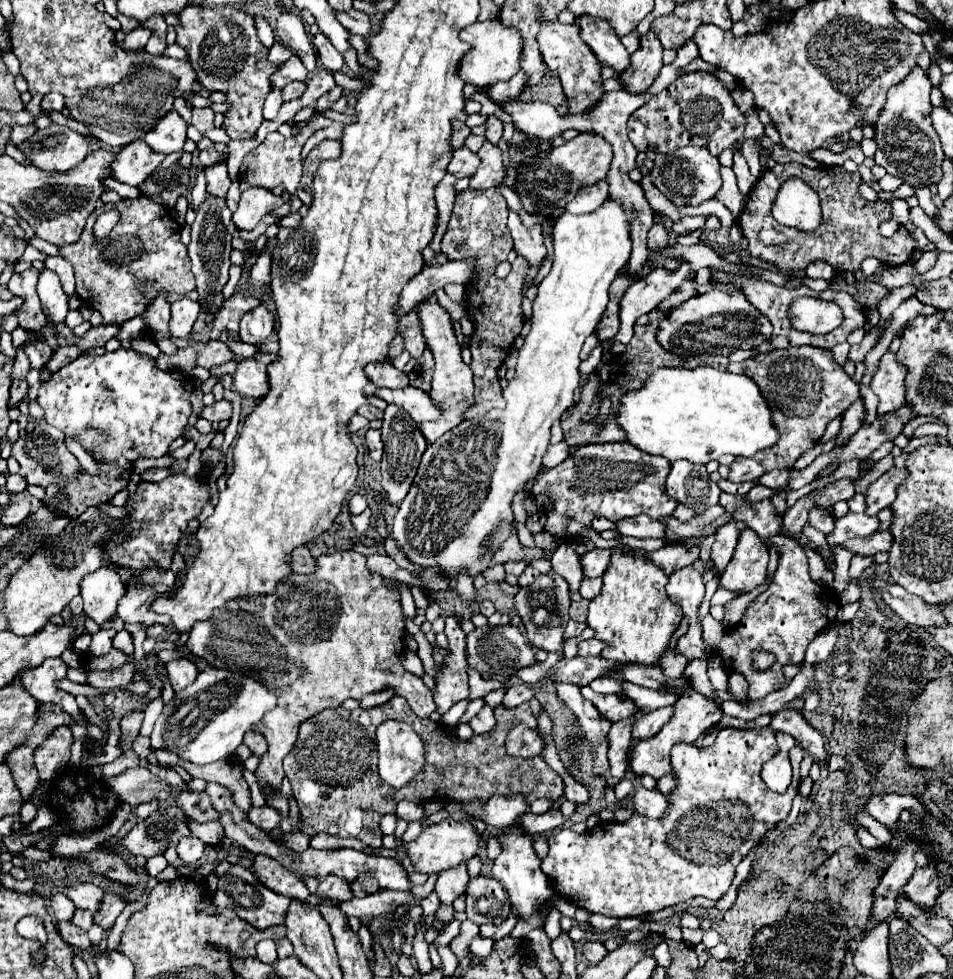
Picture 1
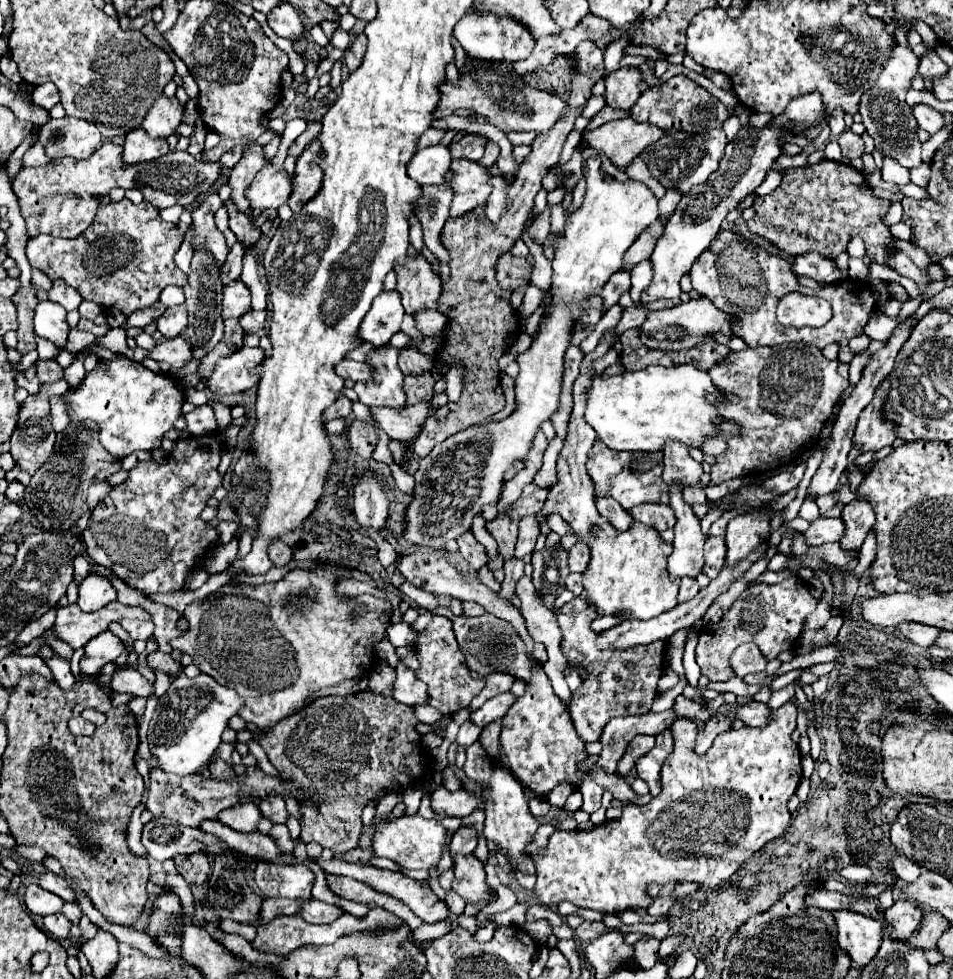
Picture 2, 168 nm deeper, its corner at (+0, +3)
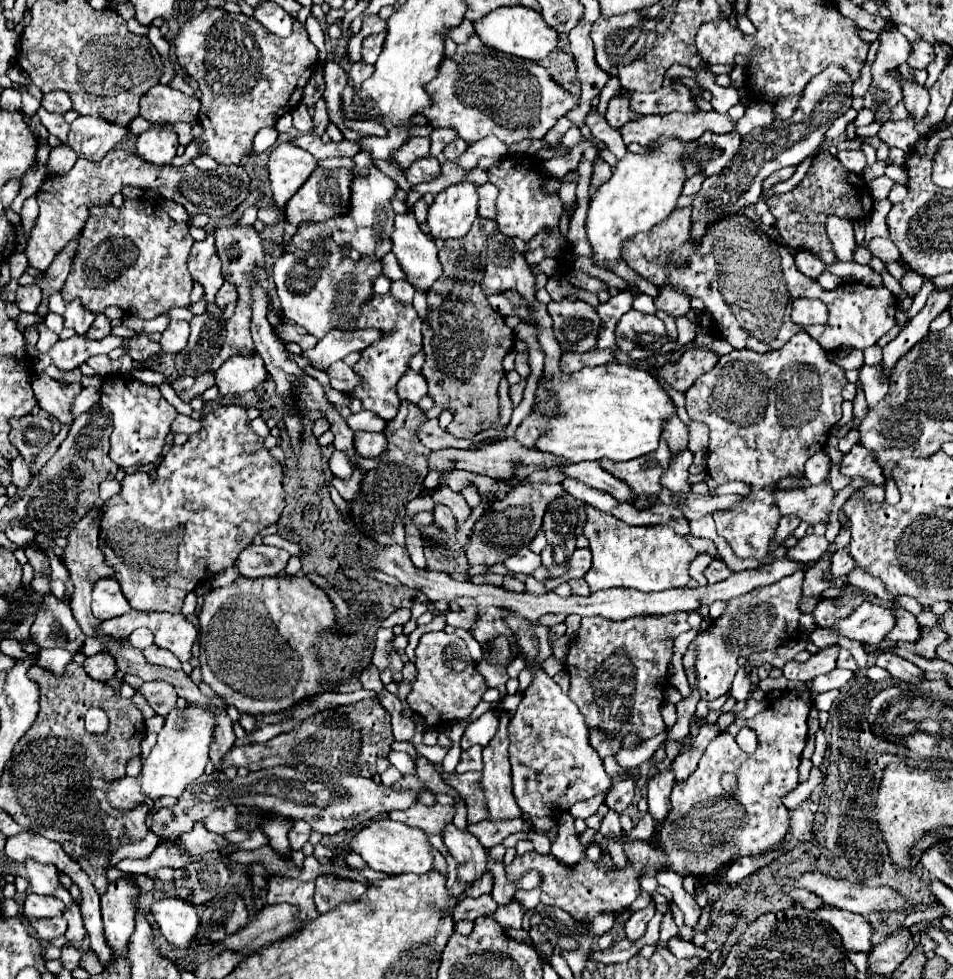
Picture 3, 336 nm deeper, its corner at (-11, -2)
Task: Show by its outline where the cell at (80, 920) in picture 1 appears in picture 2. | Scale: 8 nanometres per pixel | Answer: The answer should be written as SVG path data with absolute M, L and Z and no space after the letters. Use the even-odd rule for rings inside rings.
M65 903L63 909L61 909L61 913L63 913L73 925L77 925L79 919L81 919L81 909L79 909L77 903Z

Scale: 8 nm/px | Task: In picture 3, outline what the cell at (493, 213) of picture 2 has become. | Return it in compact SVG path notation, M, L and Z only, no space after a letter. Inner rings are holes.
M486 182L480 186L480 216L496 218L496 198L498 190L494 184Z

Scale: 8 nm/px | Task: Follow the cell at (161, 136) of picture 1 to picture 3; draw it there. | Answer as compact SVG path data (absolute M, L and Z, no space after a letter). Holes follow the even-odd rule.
M154 86L140 100L140 116L152 124L176 124L198 120L200 100L196 96L184 96L168 86Z

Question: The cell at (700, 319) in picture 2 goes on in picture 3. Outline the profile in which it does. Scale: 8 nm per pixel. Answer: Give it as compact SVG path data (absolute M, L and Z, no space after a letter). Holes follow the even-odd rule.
M630 310L620 318L616 326L616 344L628 352L632 348L658 350L662 344L674 342L666 334L664 322L654 314L644 314L638 310Z

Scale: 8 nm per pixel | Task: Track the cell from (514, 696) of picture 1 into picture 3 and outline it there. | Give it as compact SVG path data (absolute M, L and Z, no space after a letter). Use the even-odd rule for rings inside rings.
M490 710L490 712L486 712L486 714L482 714L478 720L474 720L468 728L466 728L466 732L464 732L464 736L462 736L462 750L466 750L466 748L470 748L470 746L474 746L474 744L480 744L480 746L486 746L492 738L494 738L494 734L496 734L496 730L498 730L498 724L500 724L500 712L498 710Z

